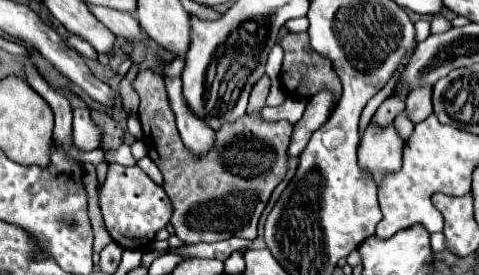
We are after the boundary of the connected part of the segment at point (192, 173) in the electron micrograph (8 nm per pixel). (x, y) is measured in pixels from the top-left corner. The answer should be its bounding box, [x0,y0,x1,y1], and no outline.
[133,69,293,245]

